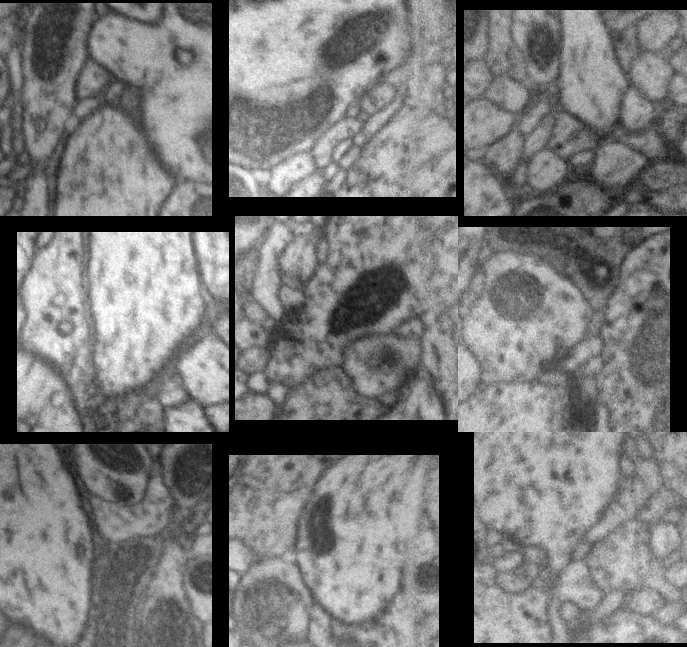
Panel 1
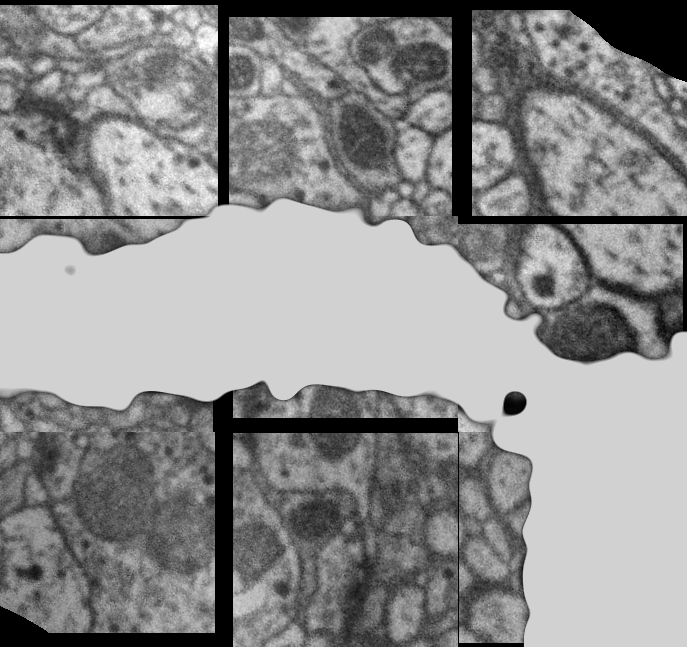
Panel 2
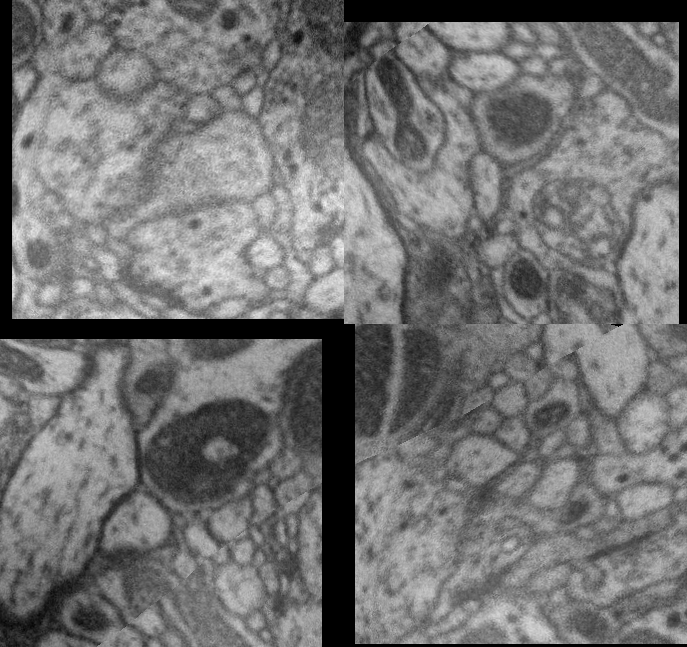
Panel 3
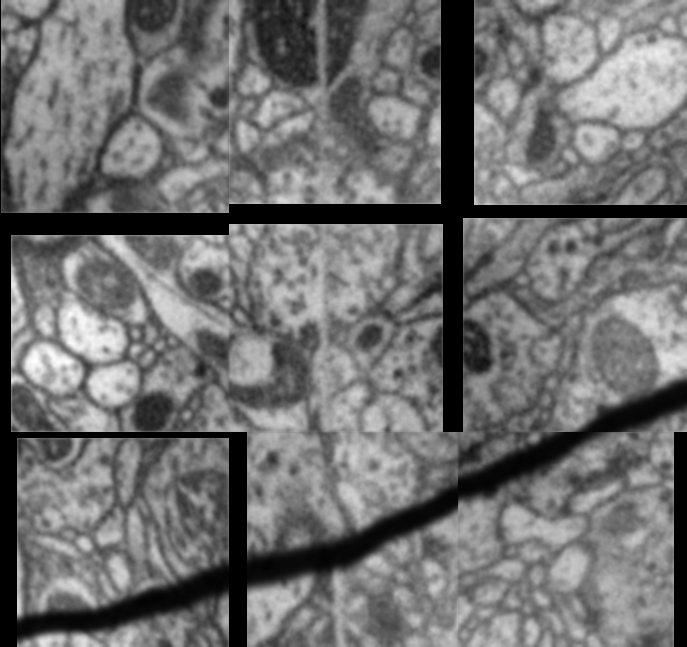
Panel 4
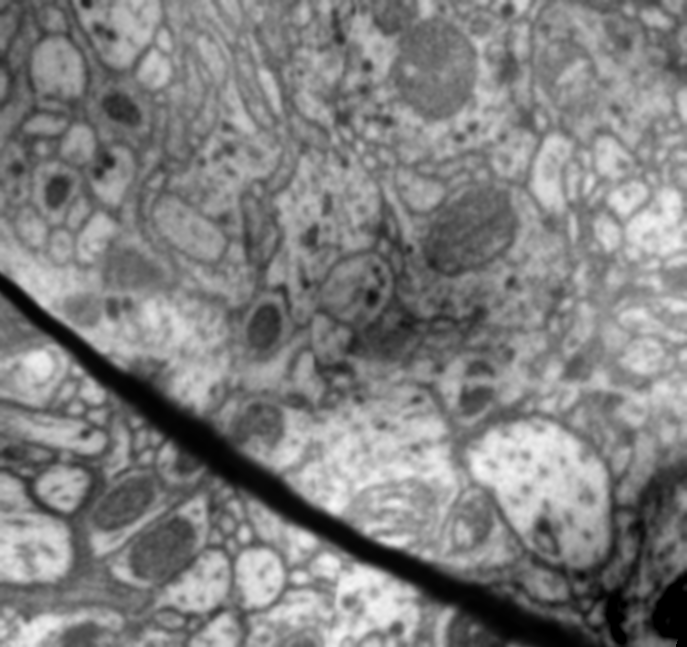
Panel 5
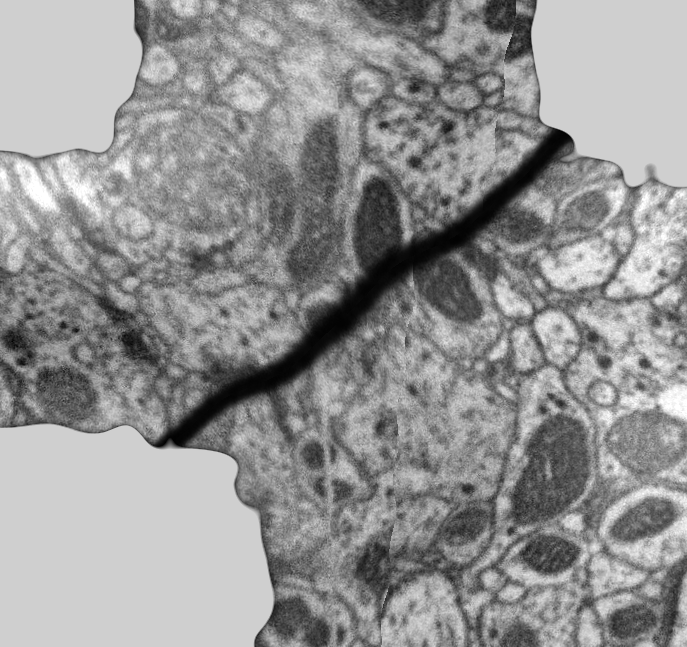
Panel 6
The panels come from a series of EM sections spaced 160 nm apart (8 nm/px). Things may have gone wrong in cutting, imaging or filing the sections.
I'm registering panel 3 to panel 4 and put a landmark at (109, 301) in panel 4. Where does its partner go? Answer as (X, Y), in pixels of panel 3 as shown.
(84, 630)

